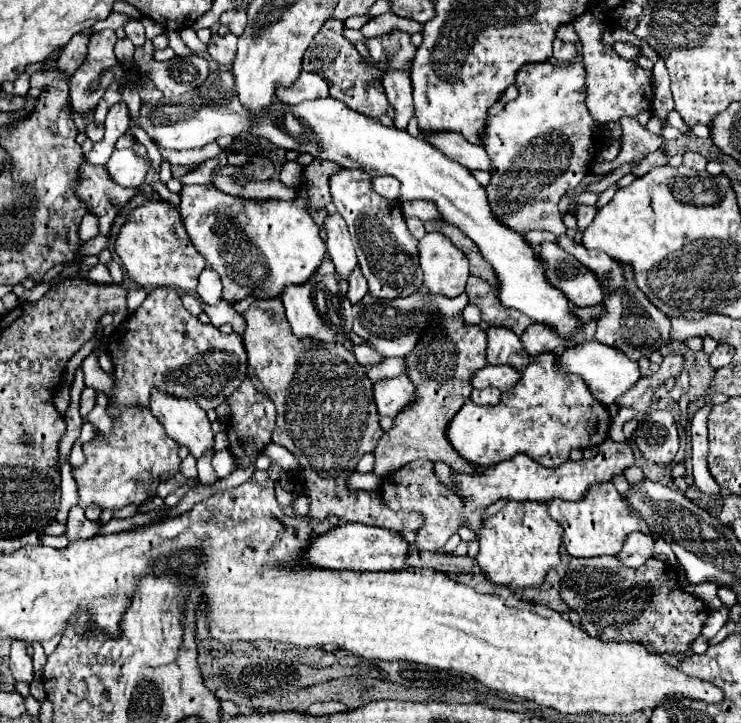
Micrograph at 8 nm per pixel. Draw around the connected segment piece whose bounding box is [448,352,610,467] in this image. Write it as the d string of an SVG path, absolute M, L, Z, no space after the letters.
M550 352L534 357L534 361L524 369L520 383L516 383L516 387L506 391L498 405L480 407L474 405L472 401L464 403L464 407L448 423L448 441L456 449L456 453L460 453L460 457L464 457L468 463L476 467L492 467L498 465L500 461L512 459L518 453L528 455L530 459L534 459L544 467L556 467L568 461L570 449L600 445L608 437L608 429L610 429L608 411L592 397L586 383L578 375L564 375L556 369L556 355Z

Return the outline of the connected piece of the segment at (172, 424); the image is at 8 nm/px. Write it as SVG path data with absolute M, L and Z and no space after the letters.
M152 389L150 411L160 421L168 437L186 445L196 459L214 445L214 433L206 411L200 409L196 401L192 403L182 397L172 397L160 389Z

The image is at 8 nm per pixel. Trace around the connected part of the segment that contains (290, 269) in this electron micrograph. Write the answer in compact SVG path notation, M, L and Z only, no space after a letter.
M184 185L180 215L204 261L222 277L222 299L236 303L248 295L280 297L286 285L300 285L320 267L326 245L318 225L294 201L252 201L218 191L214 185Z

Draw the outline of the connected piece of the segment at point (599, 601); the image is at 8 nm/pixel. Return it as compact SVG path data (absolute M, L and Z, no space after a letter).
M592 557L572 559L566 575L560 583L560 597L564 603L582 617L582 629L600 637L602 641L640 641L648 651L654 653L686 653L690 643L702 633L708 619L708 607L702 601L678 587L676 573L658 559L648 559L640 569L624 569L616 557Z

